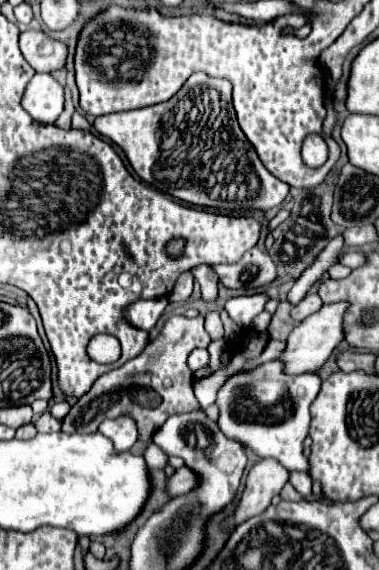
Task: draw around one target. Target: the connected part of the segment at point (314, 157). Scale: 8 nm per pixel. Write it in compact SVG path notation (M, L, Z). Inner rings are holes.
M310 134L303 141L303 147L301 147L301 155L303 155L303 161L309 165L309 167L321 167L329 155L329 149L327 149L327 143L322 135Z

